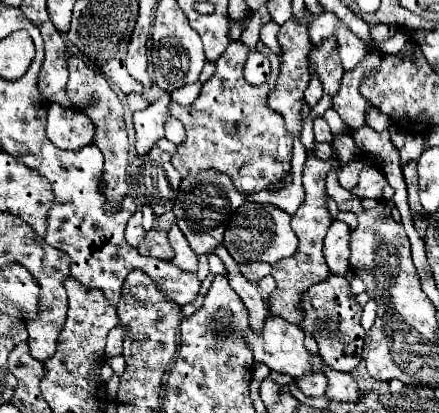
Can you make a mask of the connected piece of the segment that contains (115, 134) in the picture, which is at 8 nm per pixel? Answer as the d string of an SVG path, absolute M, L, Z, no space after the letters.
M71 55L71 59L67 61L69 67L69 83L67 83L67 97L71 99L71 103L81 103L83 111L91 117L91 121L95 123L97 131L93 137L93 143L101 149L101 153L105 155L105 175L103 175L103 193L109 197L107 203L107 211L113 211L119 207L119 201L127 195L127 131L125 131L125 121L123 121L123 105L119 101L119 97L115 95L115 91L109 87L107 79L89 69L79 57Z

